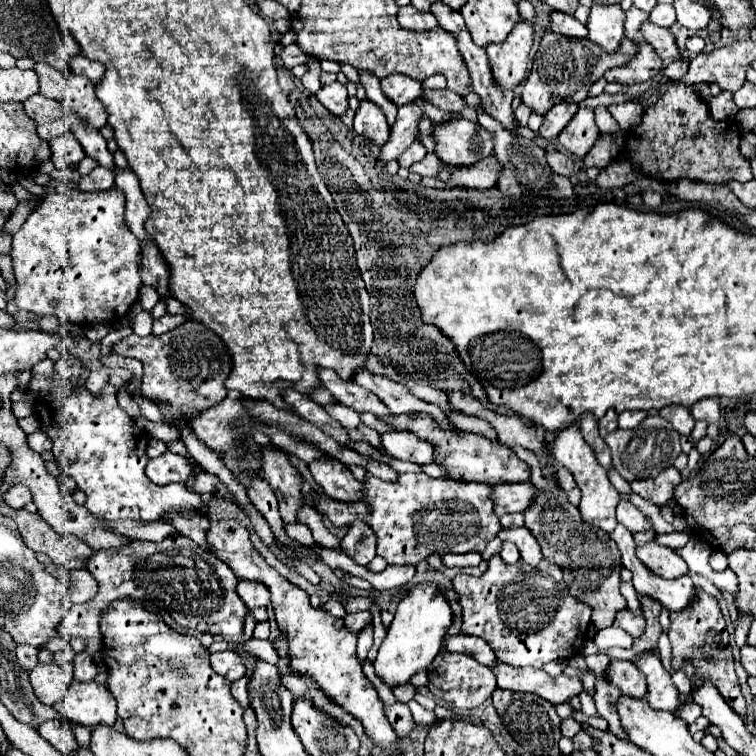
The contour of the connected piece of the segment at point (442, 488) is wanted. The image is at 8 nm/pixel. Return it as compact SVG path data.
M368 473L368 479L364 483L366 499L358 503L340 503L326 495L316 495L316 509L326 515L336 527L348 527L354 523L354 519L362 519L368 523L376 537L378 537L378 549L376 553L388 561L388 565L418 565L420 561L428 559L432 553L446 555L446 553L482 553L488 541L492 541L500 527L498 517L492 511L492 499L490 499L490 485L482 483L464 483L454 479L432 479L426 473L404 473L398 483L386 483L374 475Z

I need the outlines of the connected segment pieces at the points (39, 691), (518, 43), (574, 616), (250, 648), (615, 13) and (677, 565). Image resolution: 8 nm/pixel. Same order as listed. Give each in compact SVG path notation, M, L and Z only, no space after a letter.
M40 663L32 673L30 673L30 683L34 687L36 697L44 705L54 705L64 699L68 685L72 683L72 671L62 669L56 663L44 665Z
M518 23L508 35L506 43L492 43L486 47L492 77L498 87L514 89L526 79L528 71L528 53L532 47L532 27L530 23Z
M494 555L488 561L488 571L482 577L472 575L456 575L454 589L460 595L460 605L464 609L462 615L462 633L482 637L498 655L500 661L514 667L534 667L542 669L542 665L550 661L564 661L580 655L588 627L590 627L590 607L578 603L562 583L562 569L542 561L538 567L506 565L500 555Z
M251 638L246 643L228 643L228 641L212 643L208 651L214 653L214 651L220 651L220 649L232 649L232 651L238 651L238 653L250 653L250 655L255 655L273 665L279 659L278 653L270 641L257 638Z
M594 5L588 17L588 39L606 53L616 53L624 37L624 11L620 7Z
M650 541L642 547L638 547L636 551L638 551L638 559L654 575L660 575L664 579L678 579L688 573L686 561L680 555L676 555L670 547L662 547L662 545Z

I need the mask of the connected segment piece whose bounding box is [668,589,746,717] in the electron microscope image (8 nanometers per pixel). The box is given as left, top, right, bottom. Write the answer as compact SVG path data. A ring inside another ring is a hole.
M698 589L698 607L690 607L690 611L682 611L682 613L670 613L670 619L672 625L668 637L672 645L672 669L678 671L678 667L682 667L684 661L694 663L696 667L694 681L700 683L708 679L718 689L718 693L726 699L732 711L738 713L740 717L746 717L746 701L740 693L740 683L734 671L734 655L730 649L728 631L718 601L708 593L704 593L702 589Z

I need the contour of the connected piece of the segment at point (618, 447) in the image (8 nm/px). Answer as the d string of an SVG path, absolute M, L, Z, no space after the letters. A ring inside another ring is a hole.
M646 417L634 431L614 431L604 437L606 445L610 447L612 453L612 463L614 469L628 481L638 481L638 479L654 479L658 477L666 467L672 467L676 457L680 455L680 435L674 431L674 427L662 419L662 417Z

